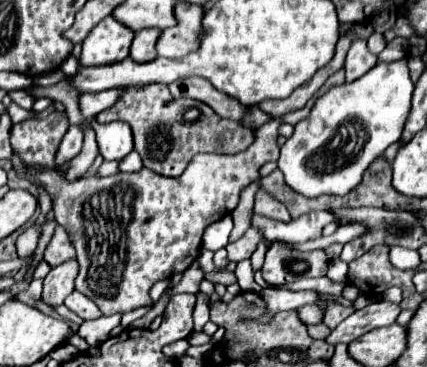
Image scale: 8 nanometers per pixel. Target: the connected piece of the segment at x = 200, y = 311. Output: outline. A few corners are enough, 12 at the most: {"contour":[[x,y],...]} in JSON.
{"contour":[[197,292],[195,330],[209,322],[209,296]]}

